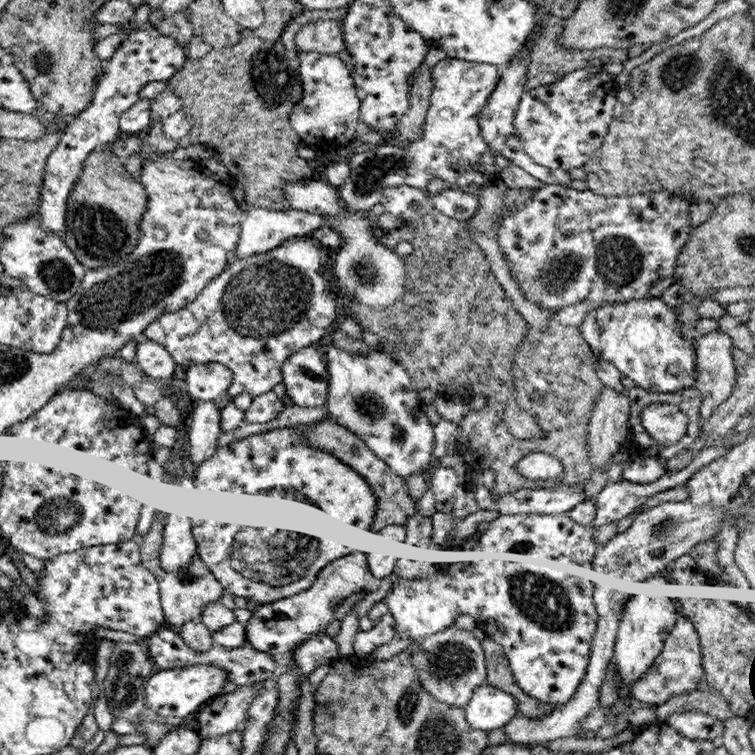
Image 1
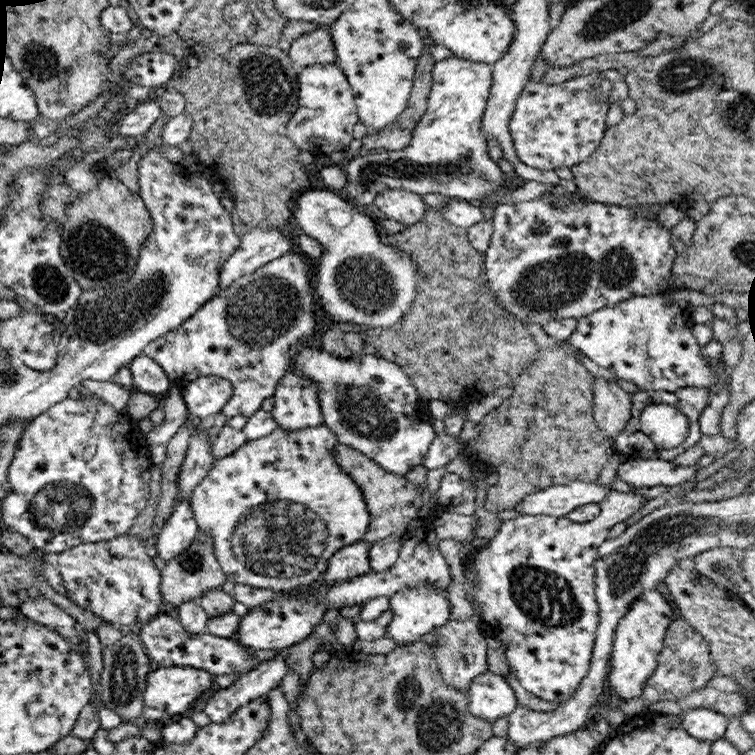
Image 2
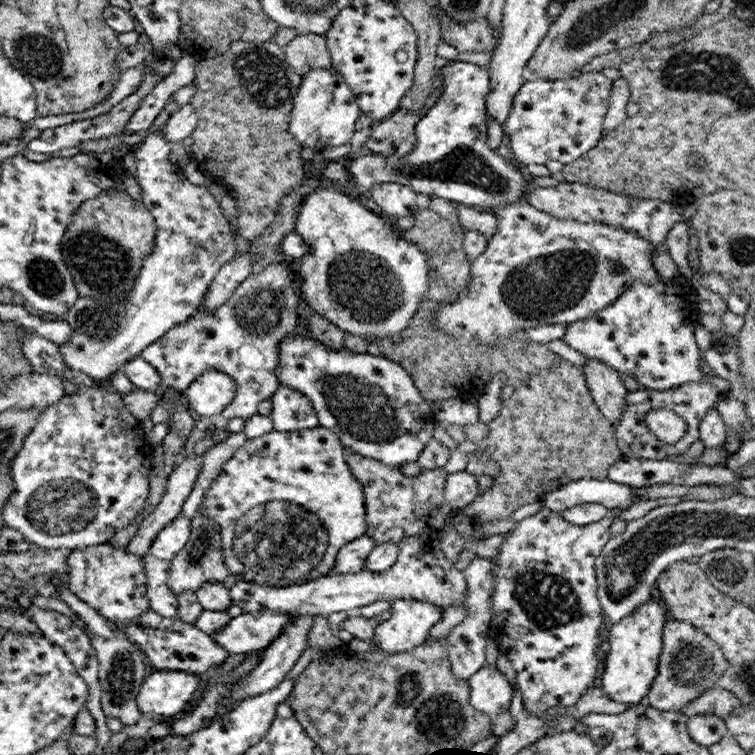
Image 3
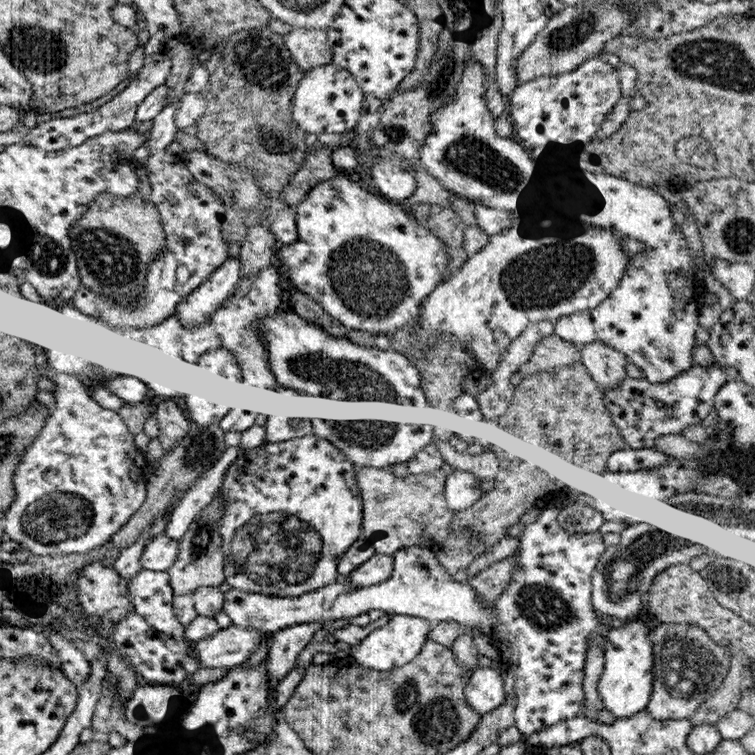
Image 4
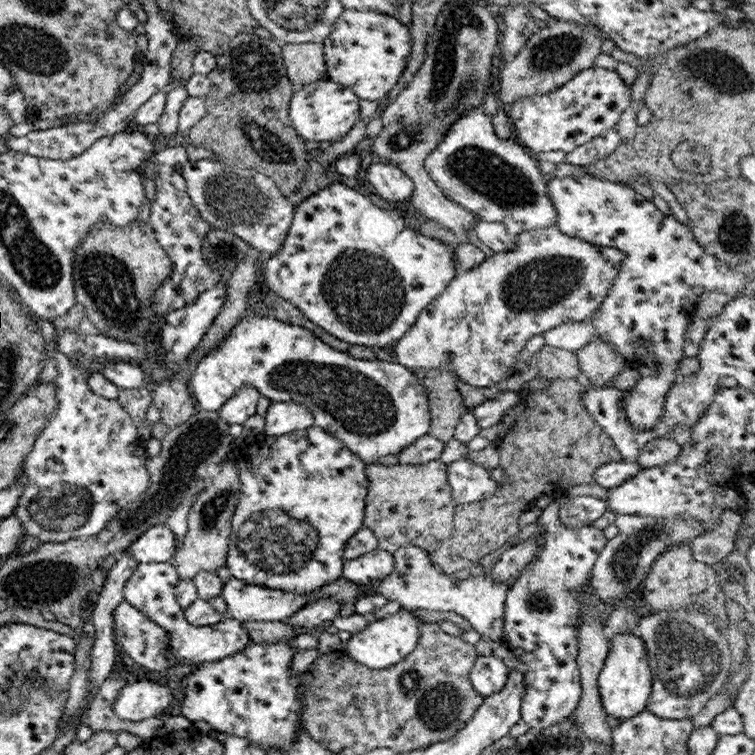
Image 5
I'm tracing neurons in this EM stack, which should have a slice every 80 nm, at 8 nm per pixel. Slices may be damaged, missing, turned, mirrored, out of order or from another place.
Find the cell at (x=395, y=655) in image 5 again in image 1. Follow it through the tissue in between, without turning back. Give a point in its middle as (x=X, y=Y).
(x=528, y=584)

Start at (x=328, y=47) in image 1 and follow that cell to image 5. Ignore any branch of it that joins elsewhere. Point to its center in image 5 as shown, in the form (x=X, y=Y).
(x=303, y=64)

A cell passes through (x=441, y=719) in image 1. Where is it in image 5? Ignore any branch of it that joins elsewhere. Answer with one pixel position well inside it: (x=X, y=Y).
(x=424, y=700)

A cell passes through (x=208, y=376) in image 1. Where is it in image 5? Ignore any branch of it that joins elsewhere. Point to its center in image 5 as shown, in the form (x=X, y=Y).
(x=376, y=408)

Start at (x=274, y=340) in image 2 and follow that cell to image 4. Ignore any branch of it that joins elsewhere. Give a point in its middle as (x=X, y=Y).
(x=233, y=326)

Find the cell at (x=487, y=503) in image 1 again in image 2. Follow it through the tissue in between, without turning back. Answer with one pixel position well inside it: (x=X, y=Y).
(x=556, y=501)

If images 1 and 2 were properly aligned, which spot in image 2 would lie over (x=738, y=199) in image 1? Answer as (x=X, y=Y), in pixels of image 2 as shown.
(x=736, y=207)

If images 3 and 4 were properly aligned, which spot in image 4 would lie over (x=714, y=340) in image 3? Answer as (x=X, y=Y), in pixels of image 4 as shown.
(x=717, y=332)

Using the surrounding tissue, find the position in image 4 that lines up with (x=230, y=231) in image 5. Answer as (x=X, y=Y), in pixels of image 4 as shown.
(x=234, y=219)

